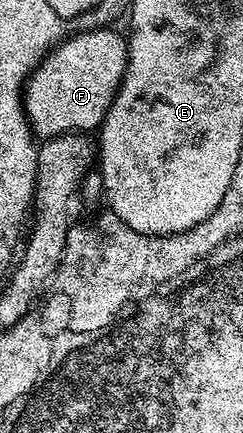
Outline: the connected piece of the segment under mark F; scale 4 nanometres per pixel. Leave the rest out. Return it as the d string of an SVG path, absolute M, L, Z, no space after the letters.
M104 26L95 31L70 34L33 72L23 91L23 106L38 140L70 133L89 133L92 127L93 130L100 128L121 87L129 56L126 36L109 30L113 29Z

